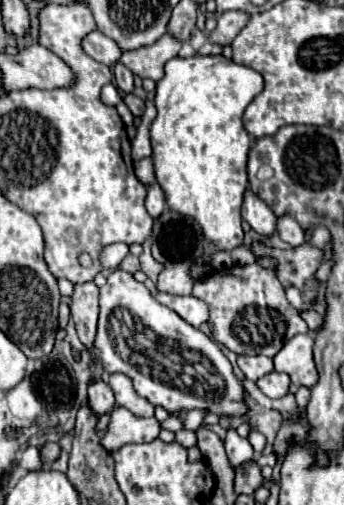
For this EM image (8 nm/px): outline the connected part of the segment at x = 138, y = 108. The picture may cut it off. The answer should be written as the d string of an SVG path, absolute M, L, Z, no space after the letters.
M134 93L124 95L124 103L130 107L132 115L142 115L144 113L144 101L140 97L136 97Z

